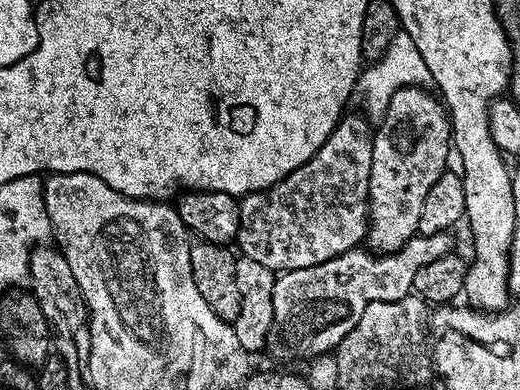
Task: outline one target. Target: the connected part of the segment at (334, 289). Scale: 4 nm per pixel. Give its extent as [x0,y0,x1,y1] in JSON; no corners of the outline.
[272,231,455,361]

